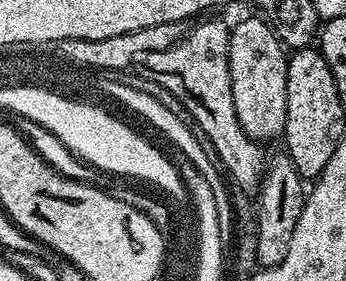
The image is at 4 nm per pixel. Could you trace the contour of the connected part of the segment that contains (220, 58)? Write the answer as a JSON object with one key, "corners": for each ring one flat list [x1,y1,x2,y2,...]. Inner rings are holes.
{"corners":[[210,18,207,22,195,21,194,27,183,33,182,39,172,48,164,48,160,52,148,52,140,59,140,66,146,73,145,77,164,88,174,97,175,103,185,113,192,116,193,125,202,130,202,138,208,143,213,157,220,163,221,169,227,175,234,177,234,182,242,190,257,191,262,184,262,176,266,172,268,154,255,139,250,138,244,128,240,128,240,120,236,120,236,104,232,104,232,76,228,72,228,40,230,26,218,18]]}

